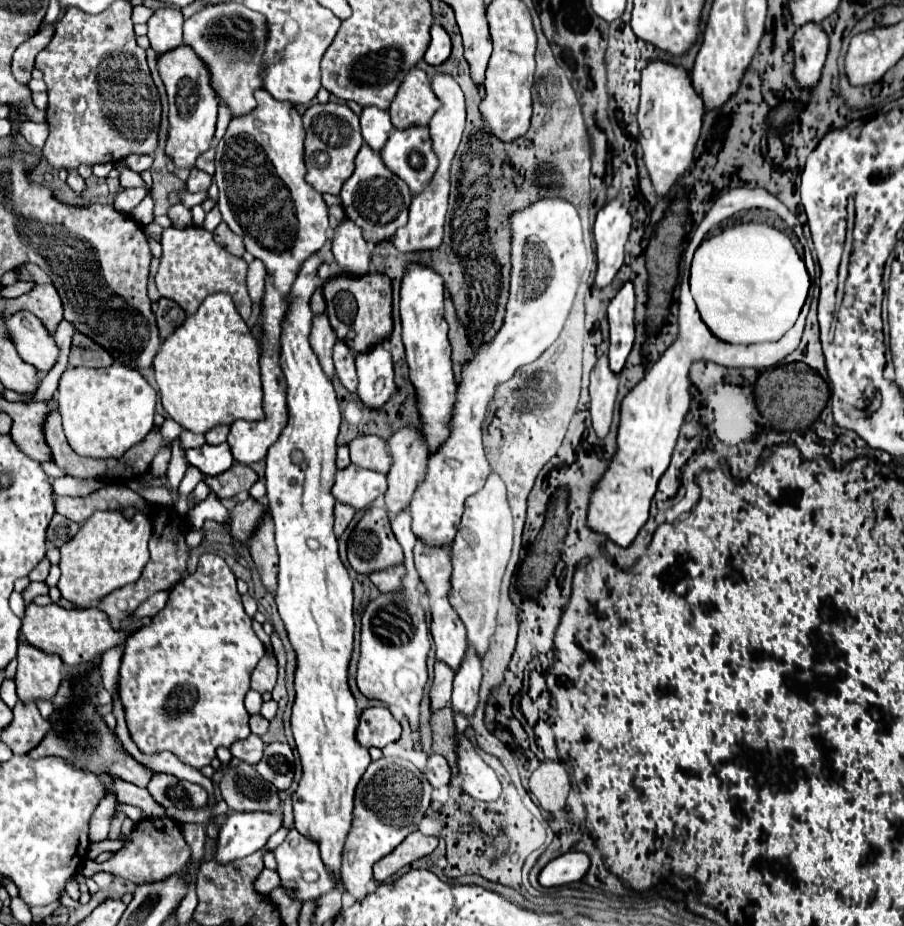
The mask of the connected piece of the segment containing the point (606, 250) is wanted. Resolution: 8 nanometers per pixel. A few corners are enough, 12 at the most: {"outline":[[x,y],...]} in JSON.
{"outline":[[617,199],[597,213],[593,227],[597,289],[621,269],[631,231],[629,211]]}

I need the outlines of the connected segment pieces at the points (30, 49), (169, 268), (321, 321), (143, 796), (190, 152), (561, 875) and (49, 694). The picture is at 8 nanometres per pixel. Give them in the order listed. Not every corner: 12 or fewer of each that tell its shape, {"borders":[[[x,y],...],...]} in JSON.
{"borders":[[[53,25],[39,29],[13,53],[11,71],[29,83],[35,55],[51,41]],[[167,227],[155,285],[187,315],[229,293],[247,321],[247,263],[203,227]],[[327,315],[313,317],[311,347],[333,381],[331,349],[337,341]],[[127,781],[113,785],[119,803],[139,807],[147,819],[167,817],[147,789]],[[187,45],[161,55],[169,95],[165,151],[193,167],[209,149],[219,99]],[[569,851],[549,861],[539,873],[543,887],[579,881],[589,857]],[[19,641],[21,701],[53,699],[63,661]]]}

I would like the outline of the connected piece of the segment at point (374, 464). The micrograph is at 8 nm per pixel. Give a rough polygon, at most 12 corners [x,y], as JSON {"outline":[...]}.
{"outline":[[363,435],[349,443],[353,465],[389,471],[385,439]]}

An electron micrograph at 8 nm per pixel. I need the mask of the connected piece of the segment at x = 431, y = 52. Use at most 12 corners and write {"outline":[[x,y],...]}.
{"outline":[[443,27],[431,29],[425,61],[437,67],[451,55],[451,39]]}

